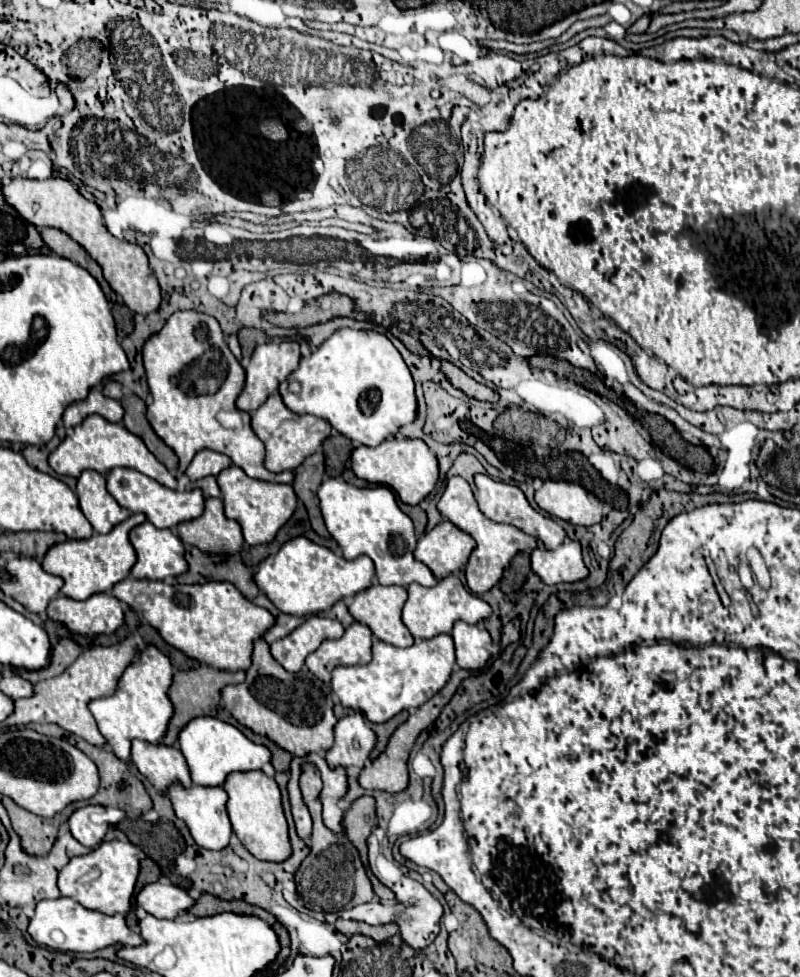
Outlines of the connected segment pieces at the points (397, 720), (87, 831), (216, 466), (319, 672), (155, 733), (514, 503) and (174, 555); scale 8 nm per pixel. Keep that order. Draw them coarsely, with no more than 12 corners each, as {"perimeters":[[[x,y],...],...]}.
{"perimeters":[[[400,712],[382,724],[372,724],[378,732],[378,744],[372,752],[376,758],[384,752],[392,732],[408,718],[408,712]],[[94,806],[74,810],[68,818],[72,836],[88,848],[108,832],[96,824]],[[200,450],[186,476],[194,482],[218,476],[232,460],[214,450]],[[354,622],[342,638],[324,640],[306,658],[308,670],[330,682],[336,666],[372,658],[372,632]],[[154,646],[136,654],[118,692],[90,702],[112,752],[162,744],[176,708],[174,670]],[[474,474],[478,506],[490,520],[564,542],[552,518],[534,510],[518,486]],[[144,522],[130,532],[134,578],[170,580],[188,570],[172,530]]]}

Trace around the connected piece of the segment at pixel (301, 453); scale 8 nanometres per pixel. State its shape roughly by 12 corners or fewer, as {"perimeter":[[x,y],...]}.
{"perimeter":[[278,392],[252,414],[270,472],[296,470],[332,426]]}

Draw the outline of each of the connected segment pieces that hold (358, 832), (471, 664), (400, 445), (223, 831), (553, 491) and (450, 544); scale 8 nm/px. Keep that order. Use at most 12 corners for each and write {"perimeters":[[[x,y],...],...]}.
{"perimeters":[[[358,798],[344,816],[346,836],[368,868],[376,800]],[[458,622],[452,638],[460,668],[480,670],[490,658],[486,628]],[[422,440],[352,452],[358,478],[420,504],[438,482]],[[170,788],[200,848],[224,850],[232,826],[224,788]],[[546,480],[534,498],[574,526],[602,520],[602,502],[574,482]],[[444,520],[414,558],[436,580],[466,566],[474,538]]]}

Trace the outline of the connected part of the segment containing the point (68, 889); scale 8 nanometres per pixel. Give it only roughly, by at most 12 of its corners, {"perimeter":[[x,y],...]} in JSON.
{"perimeter":[[102,842],[58,876],[62,896],[132,912],[140,848]]}

